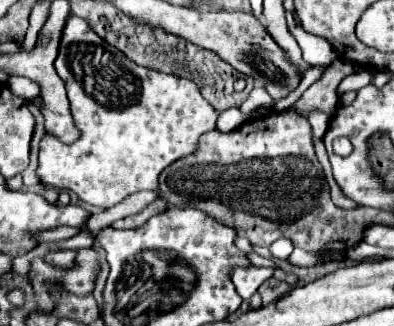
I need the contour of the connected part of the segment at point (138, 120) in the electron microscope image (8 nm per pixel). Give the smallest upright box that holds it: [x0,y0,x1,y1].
[37,16,217,208]

